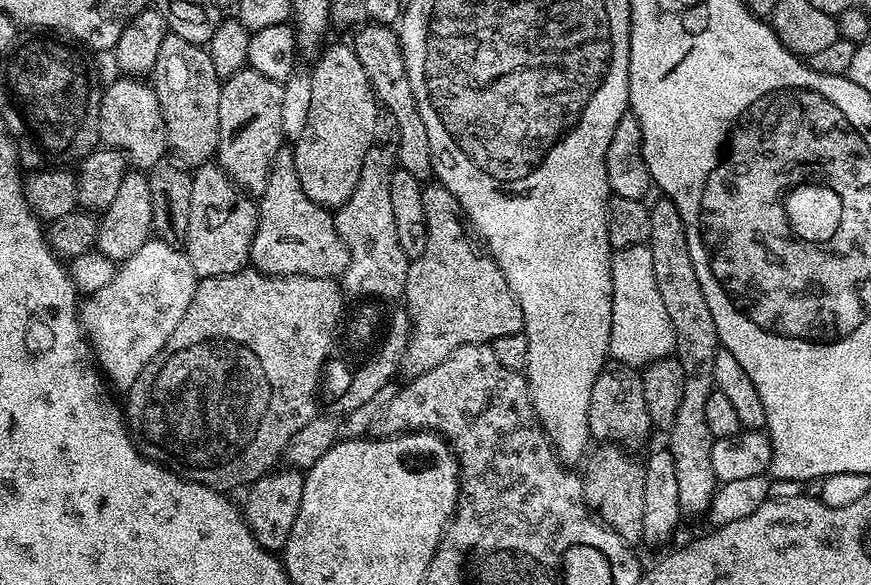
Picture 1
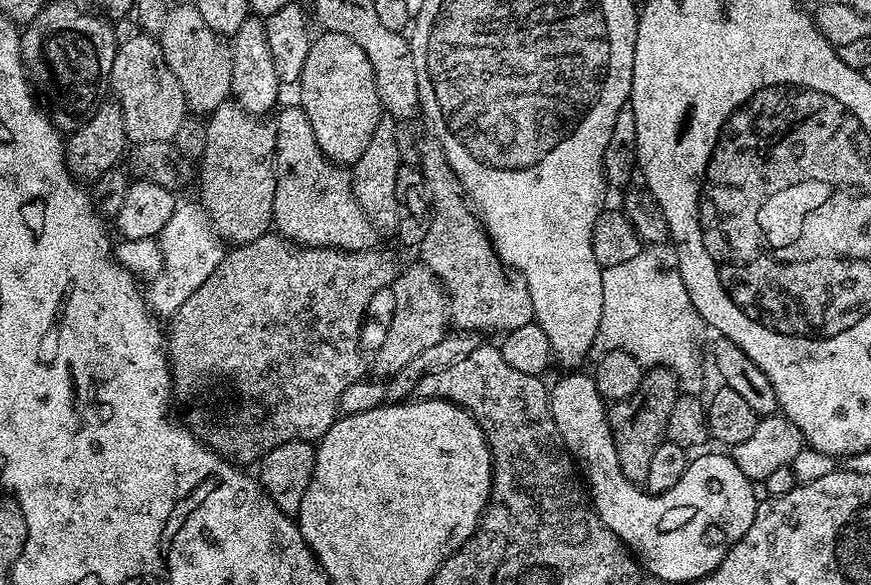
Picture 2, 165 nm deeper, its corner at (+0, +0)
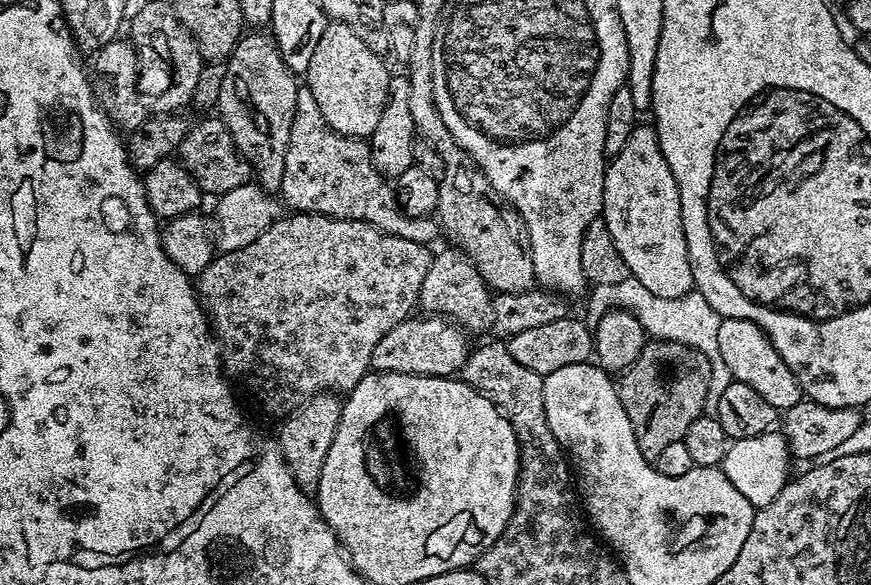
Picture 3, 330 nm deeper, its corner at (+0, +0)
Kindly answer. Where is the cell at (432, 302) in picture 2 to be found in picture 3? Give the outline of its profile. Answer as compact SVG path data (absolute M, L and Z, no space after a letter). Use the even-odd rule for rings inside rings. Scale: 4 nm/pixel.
M456 250L451 251L437 251L433 255L430 270L426 270L426 278L422 282L419 307L425 313L439 314L459 324L469 333L484 332L487 328L489 331L494 324L494 293L467 256Z

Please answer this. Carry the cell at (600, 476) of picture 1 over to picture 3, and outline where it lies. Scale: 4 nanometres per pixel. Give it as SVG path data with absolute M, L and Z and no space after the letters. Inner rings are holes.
M655 338L649 339L642 354L638 354L632 365L619 373L615 385L620 406L630 418L630 426L634 426L634 438L638 442L638 450L642 450L642 454L648 460L656 461L658 453L663 448L683 440L686 430L690 430L690 422L704 415L709 382L710 362L704 354L685 344Z

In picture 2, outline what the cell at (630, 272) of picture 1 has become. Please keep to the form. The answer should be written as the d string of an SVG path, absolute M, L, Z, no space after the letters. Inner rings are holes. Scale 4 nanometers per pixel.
M642 250L638 254L634 254L634 258L622 262L618 266L610 266L604 269L604 273L602 274L602 322L600 323L600 332L596 336L595 342L592 344L592 352L596 354L603 354L605 352L625 352L626 354L630 354L630 358L637 360L645 369L668 368L676 375L677 380L681 382L700 380L704 376L704 364L700 361L700 335L706 332L706 325L704 321L700 319L699 311L690 302L690 294L682 282L679 271L672 266L667 268L667 266L652 252L655 251Z

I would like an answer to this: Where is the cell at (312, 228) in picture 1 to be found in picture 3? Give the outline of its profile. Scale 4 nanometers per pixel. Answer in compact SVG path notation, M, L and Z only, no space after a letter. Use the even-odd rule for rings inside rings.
M307 86L297 87L296 90L290 142L286 146L286 162L278 192L283 203L287 207L289 204L289 209L297 212L313 212L330 218L361 220L386 234L394 234L398 238L407 238L409 242L429 246L435 245L435 240L441 239L442 236L442 229L432 216L411 216L400 209L393 185L374 166L371 143L359 136L343 136L334 131L326 122L326 118L322 118L318 102L314 102L314 94L310 94Z

